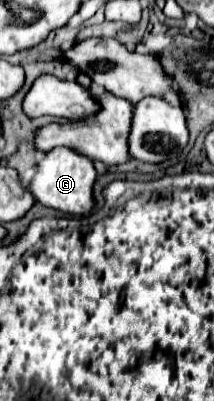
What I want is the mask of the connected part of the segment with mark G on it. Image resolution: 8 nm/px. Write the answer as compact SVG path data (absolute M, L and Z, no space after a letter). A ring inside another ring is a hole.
M53 148L47 154L47 158L37 164L37 174L29 190L35 196L35 200L47 208L55 208L71 216L87 216L95 208L95 196L93 196L95 180L97 180L97 170L91 158L71 148Z

